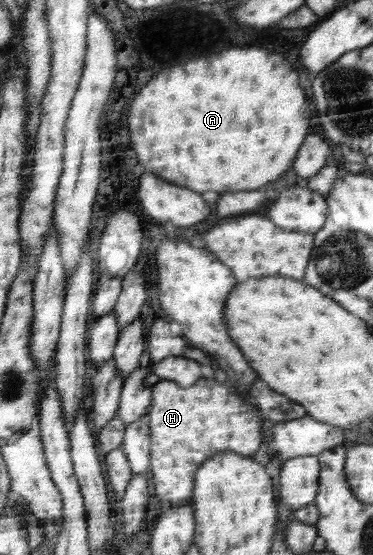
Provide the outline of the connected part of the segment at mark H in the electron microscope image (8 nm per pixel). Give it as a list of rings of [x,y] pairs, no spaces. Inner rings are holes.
[[[201,377],[195,386],[179,388],[176,381],[161,379],[151,386],[152,404],[149,428],[152,437],[151,474],[155,497],[168,508],[193,504],[193,487],[197,469],[213,455],[229,451],[252,457],[260,450],[262,415],[229,384]]]

